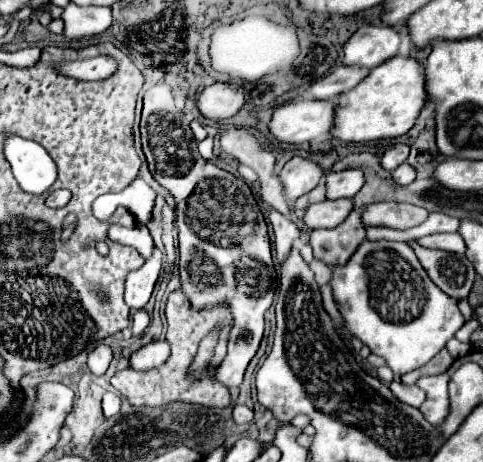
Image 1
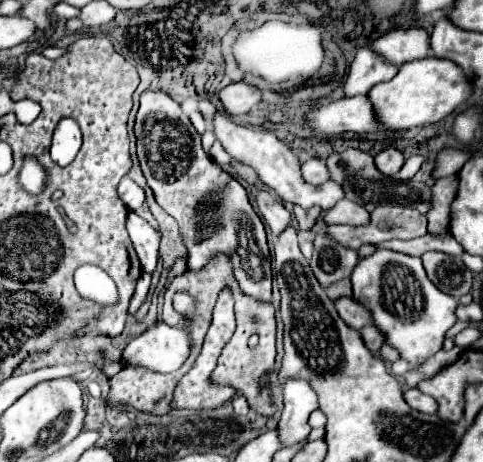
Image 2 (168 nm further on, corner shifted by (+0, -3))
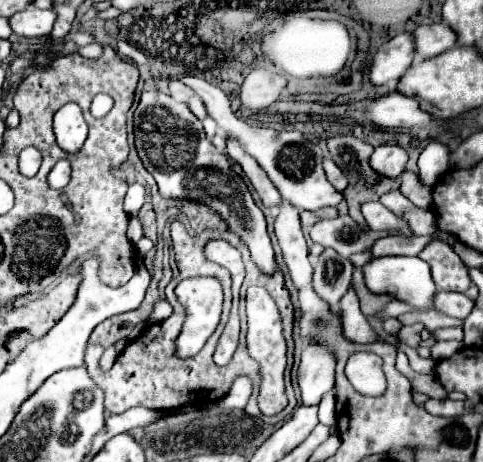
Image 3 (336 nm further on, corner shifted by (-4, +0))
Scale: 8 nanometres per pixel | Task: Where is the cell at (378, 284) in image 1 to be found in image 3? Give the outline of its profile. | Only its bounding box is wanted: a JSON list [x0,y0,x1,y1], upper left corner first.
[363,256,437,310]

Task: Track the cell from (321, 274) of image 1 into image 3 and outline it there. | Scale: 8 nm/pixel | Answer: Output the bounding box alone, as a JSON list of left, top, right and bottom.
[353,270,393,318]

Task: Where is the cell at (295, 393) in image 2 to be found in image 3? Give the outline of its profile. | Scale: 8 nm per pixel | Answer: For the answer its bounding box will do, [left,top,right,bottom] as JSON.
[297,342,335,404]

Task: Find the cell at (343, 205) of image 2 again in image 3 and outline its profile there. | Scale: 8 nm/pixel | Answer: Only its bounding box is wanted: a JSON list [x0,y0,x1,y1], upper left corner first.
[363,202,413,236]

